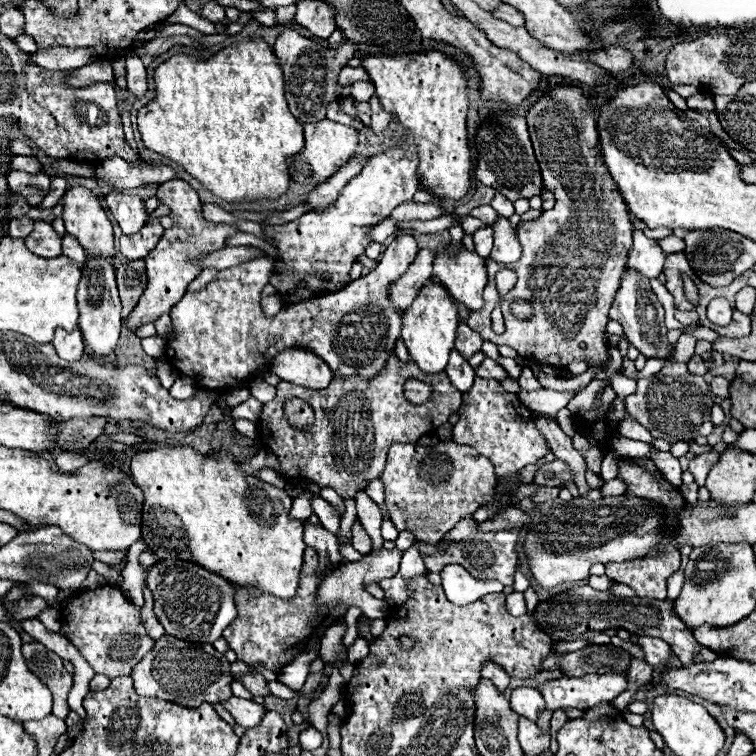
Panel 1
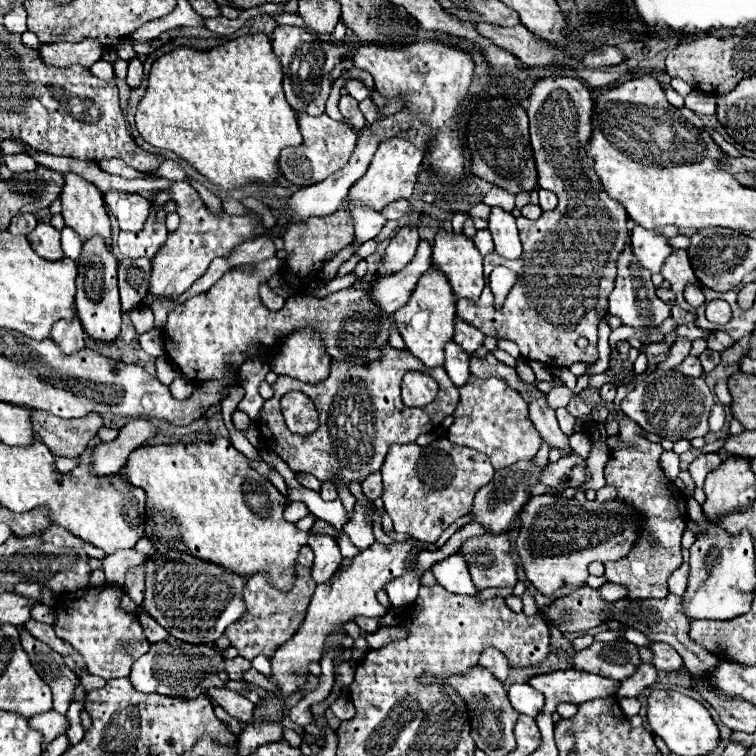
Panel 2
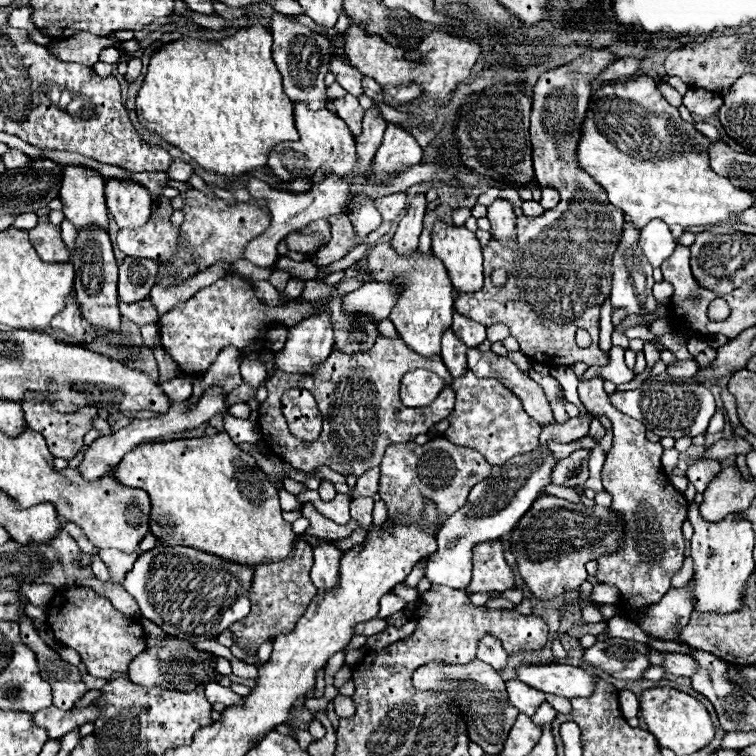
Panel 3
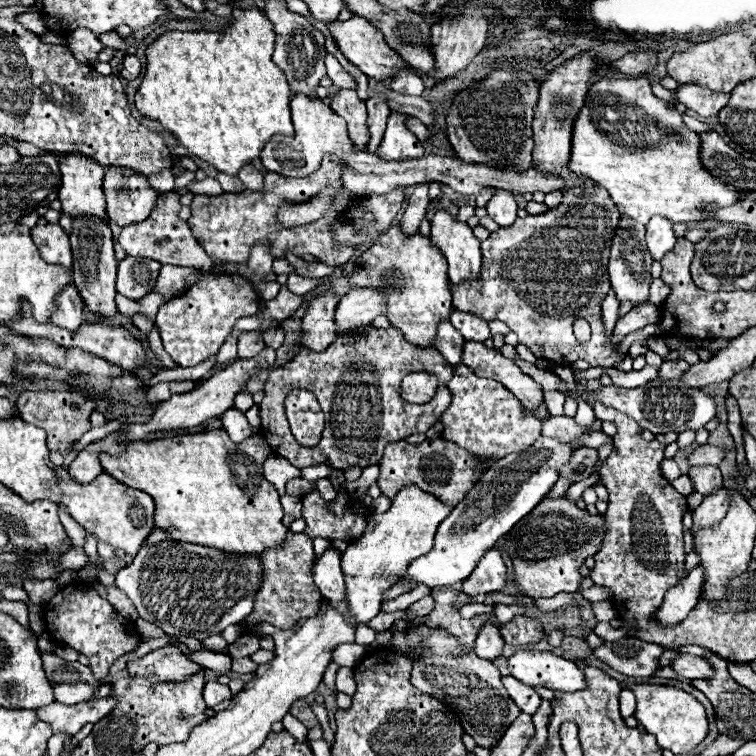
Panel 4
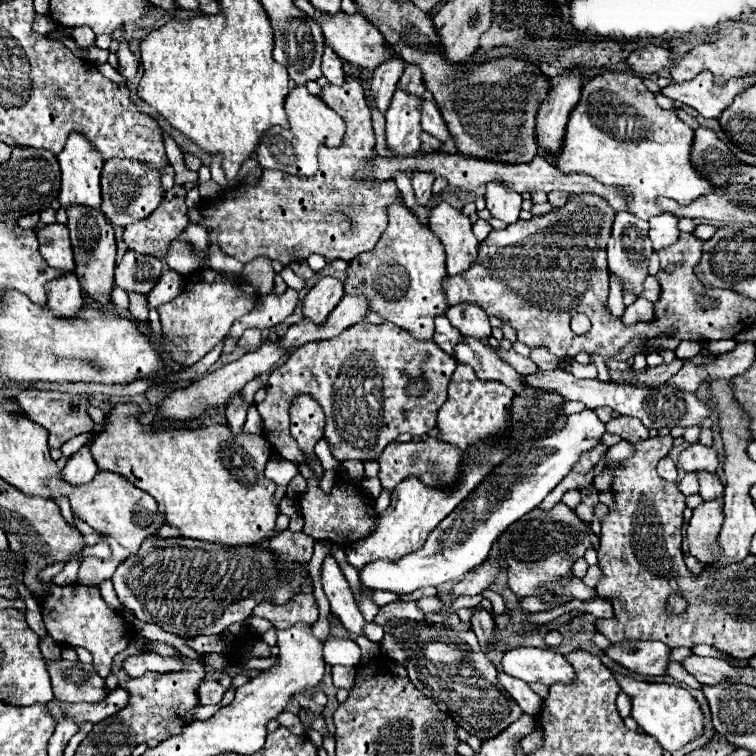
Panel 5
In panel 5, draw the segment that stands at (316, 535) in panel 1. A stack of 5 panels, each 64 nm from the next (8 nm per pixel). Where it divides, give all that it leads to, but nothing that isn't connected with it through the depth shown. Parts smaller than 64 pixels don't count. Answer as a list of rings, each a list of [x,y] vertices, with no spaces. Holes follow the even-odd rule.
[[[326,556],[326,558],[324,558],[320,580],[322,580],[324,594],[326,594],[328,600],[330,600],[332,612],[340,618],[340,622],[342,622],[350,632],[360,634],[360,632],[362,632],[362,626],[364,626],[366,622],[364,622],[360,610],[358,610],[356,604],[354,604],[354,596],[352,596],[350,584],[346,582],[346,578],[344,578],[344,574],[342,574],[342,568],[340,568],[340,564],[336,562],[336,558],[332,558],[332,556]]]

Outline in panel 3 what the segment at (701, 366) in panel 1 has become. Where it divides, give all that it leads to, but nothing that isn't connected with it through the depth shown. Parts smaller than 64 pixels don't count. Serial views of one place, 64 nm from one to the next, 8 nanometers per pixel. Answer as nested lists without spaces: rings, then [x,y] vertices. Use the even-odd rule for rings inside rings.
[[[676,360],[674,364],[668,366],[670,376],[680,376],[680,378],[694,378],[698,372],[698,362],[696,360]]]

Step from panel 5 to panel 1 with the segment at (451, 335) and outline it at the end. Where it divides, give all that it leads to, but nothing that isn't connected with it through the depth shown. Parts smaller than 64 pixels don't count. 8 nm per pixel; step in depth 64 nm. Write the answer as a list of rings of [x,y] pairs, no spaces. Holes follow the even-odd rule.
[[[454,350],[450,354],[448,366],[446,366],[446,376],[450,378],[450,382],[460,390],[460,392],[468,392],[472,388],[472,382],[476,378],[474,368]]]

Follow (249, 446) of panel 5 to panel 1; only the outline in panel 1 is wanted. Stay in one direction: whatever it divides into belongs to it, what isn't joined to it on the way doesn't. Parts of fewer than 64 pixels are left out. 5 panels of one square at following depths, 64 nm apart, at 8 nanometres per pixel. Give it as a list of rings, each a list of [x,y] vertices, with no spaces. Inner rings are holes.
[[[166,446],[140,452],[132,458],[132,480],[144,492],[142,540],[158,558],[176,556],[180,560],[190,560],[204,570],[222,576],[236,588],[256,588],[264,594],[290,600],[298,590],[302,554],[306,548],[306,544],[302,542],[304,524],[290,520],[292,498],[282,488],[264,484],[254,476],[246,476],[228,450],[218,452],[220,460],[210,460],[208,456],[200,456],[190,446]]]

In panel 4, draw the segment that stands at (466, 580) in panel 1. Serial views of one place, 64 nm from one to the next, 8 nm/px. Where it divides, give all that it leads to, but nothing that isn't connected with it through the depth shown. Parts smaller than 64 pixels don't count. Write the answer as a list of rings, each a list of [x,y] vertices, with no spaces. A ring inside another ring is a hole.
[[[540,436],[532,448],[526,448],[520,454],[508,454],[506,458],[494,462],[466,494],[464,502],[460,502],[438,526],[434,548],[428,554],[416,558],[416,562],[408,566],[408,572],[402,580],[412,578],[416,584],[426,584],[430,588],[464,582],[476,568],[476,562],[484,550],[494,546],[500,536],[508,534],[552,490],[558,480],[560,466],[564,466],[572,456],[570,446],[572,442],[562,444],[554,438]]]

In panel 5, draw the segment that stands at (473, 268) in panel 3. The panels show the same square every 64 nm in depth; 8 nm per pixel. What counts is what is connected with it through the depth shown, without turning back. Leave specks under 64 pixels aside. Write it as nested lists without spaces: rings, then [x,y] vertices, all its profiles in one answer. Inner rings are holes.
[[[440,204],[430,214],[430,230],[446,248],[448,276],[460,276],[478,258],[480,242],[472,234],[472,222],[450,204]]]

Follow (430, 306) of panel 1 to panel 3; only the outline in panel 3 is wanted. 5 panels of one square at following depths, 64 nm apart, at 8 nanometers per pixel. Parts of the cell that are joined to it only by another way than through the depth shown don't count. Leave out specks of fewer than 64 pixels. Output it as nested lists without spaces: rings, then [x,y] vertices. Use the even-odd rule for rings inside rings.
[[[390,242],[378,244],[368,252],[368,258],[362,262],[362,276],[364,282],[376,282],[376,280],[388,280],[392,276],[404,278],[404,292],[390,312],[390,320],[394,322],[400,338],[420,356],[424,358],[436,358],[440,356],[440,340],[446,330],[452,326],[452,314],[454,314],[454,288],[448,280],[448,274],[444,272],[444,266],[440,260],[434,260],[432,254],[420,256],[416,250],[412,256],[402,258],[396,252],[392,252]]]

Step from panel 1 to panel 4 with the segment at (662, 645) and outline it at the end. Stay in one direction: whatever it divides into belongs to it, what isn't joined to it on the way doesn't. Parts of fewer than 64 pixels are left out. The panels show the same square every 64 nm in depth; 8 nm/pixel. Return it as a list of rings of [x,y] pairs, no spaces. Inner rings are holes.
[[[678,654],[672,660],[670,666],[672,666],[674,672],[678,672],[682,678],[688,678],[688,680],[694,680],[694,678],[712,678],[712,668],[700,656]]]

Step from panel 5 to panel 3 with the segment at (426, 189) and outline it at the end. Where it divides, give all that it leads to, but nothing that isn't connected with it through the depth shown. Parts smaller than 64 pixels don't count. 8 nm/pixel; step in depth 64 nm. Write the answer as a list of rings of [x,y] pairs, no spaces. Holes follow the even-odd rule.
[[[424,196],[412,198],[406,216],[400,220],[400,224],[396,226],[396,232],[392,236],[392,248],[398,254],[408,256],[418,246],[418,236],[422,232],[424,212],[426,212],[426,198]]]

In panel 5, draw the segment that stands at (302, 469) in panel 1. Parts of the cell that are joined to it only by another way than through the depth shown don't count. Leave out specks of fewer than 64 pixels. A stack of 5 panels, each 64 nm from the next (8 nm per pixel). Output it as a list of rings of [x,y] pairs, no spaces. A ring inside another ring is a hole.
[[[386,322],[386,324],[354,324],[352,328],[344,330],[340,336],[320,342],[308,342],[300,348],[296,348],[290,358],[276,368],[268,382],[266,382],[266,398],[264,402],[256,404],[258,412],[264,420],[264,438],[274,446],[274,450],[290,460],[292,464],[308,464],[308,456],[299,449],[297,442],[292,438],[288,426],[288,408],[294,396],[298,394],[310,394],[326,412],[326,428],[324,428],[324,440],[330,444],[330,452],[338,462],[346,460],[360,460],[360,462],[372,462],[378,460],[382,450],[396,440],[400,434],[412,434],[412,436],[424,436],[430,428],[436,426],[436,416],[442,404],[448,400],[448,382],[450,376],[456,370],[456,360],[450,358],[446,352],[442,352],[432,340],[412,340],[408,332],[402,328]],[[422,376],[428,384],[428,390],[424,396],[414,398],[406,394],[406,384],[412,378]]]

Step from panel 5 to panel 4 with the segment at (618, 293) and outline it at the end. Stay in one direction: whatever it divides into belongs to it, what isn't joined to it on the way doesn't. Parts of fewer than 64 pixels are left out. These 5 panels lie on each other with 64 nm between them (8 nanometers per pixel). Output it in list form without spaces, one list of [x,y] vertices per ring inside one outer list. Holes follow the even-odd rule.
[[[610,290],[608,292],[608,296],[604,298],[604,302],[602,302],[602,320],[604,320],[604,328],[606,328],[606,334],[610,336],[610,332],[614,330],[614,324],[616,324],[616,320],[618,320],[618,300],[616,300],[616,296],[614,296],[614,292]]]

